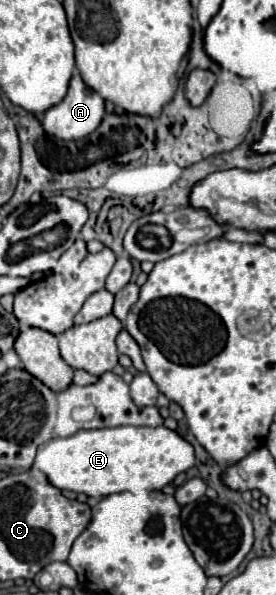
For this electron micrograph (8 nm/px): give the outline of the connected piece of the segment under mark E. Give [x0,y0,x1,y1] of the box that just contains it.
[35,426,195,498]

